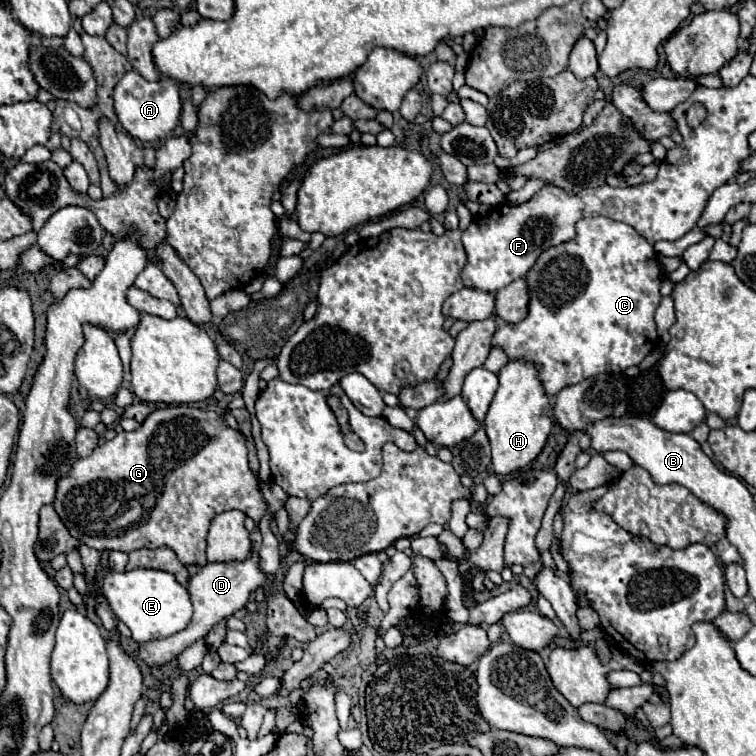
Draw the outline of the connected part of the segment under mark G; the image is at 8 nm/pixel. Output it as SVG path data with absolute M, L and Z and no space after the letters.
M190 405L154 409L136 431L124 431L96 447L90 457L78 459L70 475L58 481L56 501L52 505L70 533L88 547L124 553L142 547L168 547L184 565L196 567L208 563L206 535L212 519L220 511L240 509L254 521L260 521L268 509L258 487L258 477L248 465L246 437L230 429L222 415Z

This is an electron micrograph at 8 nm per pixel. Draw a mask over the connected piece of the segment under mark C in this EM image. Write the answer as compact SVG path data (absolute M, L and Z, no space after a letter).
M588 217L588 219L578 221L578 225L576 225L576 237L572 241L566 241L562 245L556 245L556 247L546 249L538 257L538 261L534 263L534 267L528 271L526 281L528 281L528 287L530 287L530 305L528 305L526 319L522 319L520 323L514 323L514 325L502 325L494 333L492 343L496 347L502 347L506 351L506 355L512 357L512 359L524 359L524 361L536 361L536 363L540 363L542 365L540 379L542 379L548 395L556 395L566 385L576 385L576 383L580 383L580 381L584 381L588 377L594 377L598 373L620 373L620 371L624 371L624 369L628 369L632 365L640 365L640 361L658 343L656 323L654 323L654 311L656 311L656 307L660 305L660 299L662 299L660 297L660 281L662 281L660 265L658 265L654 247L648 241L644 241L644 237L640 237L636 233L636 229L632 229L626 223L620 223L620 221L614 221L614 219L608 219L608 217Z

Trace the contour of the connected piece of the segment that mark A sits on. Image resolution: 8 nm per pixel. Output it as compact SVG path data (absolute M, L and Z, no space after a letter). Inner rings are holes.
M126 73L114 89L114 109L122 127L140 141L158 141L172 133L180 119L180 83L174 79L162 79L156 83L146 81L140 73Z

